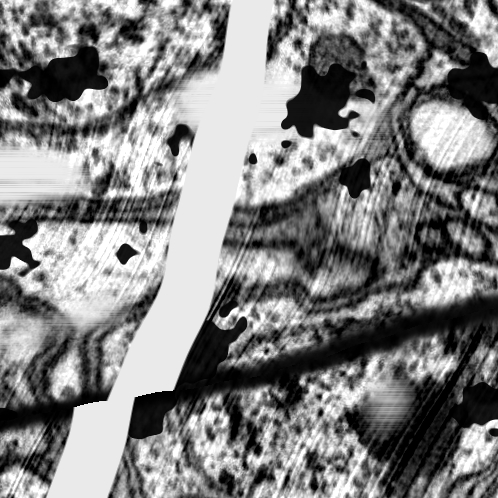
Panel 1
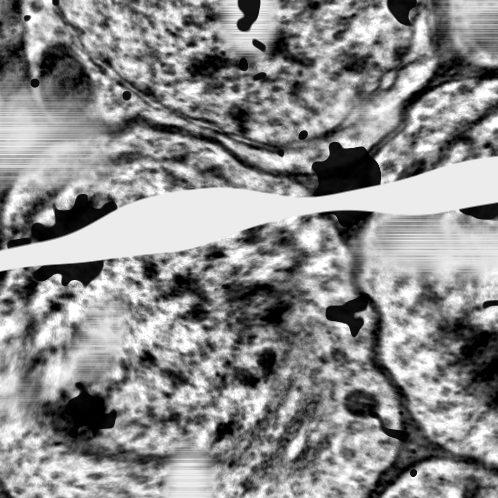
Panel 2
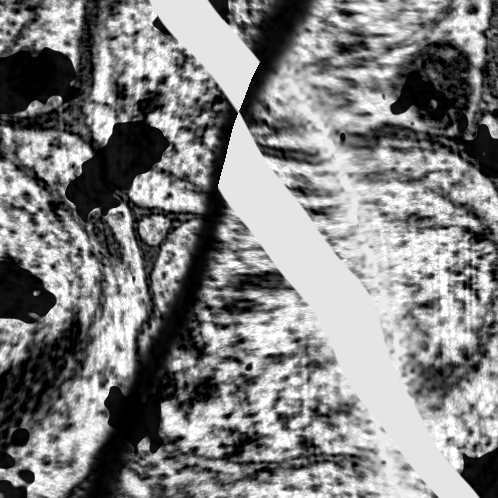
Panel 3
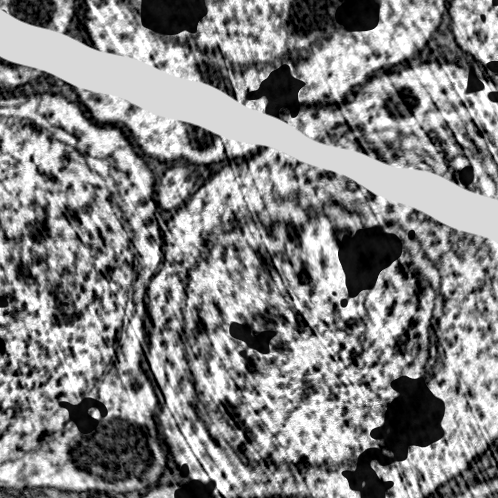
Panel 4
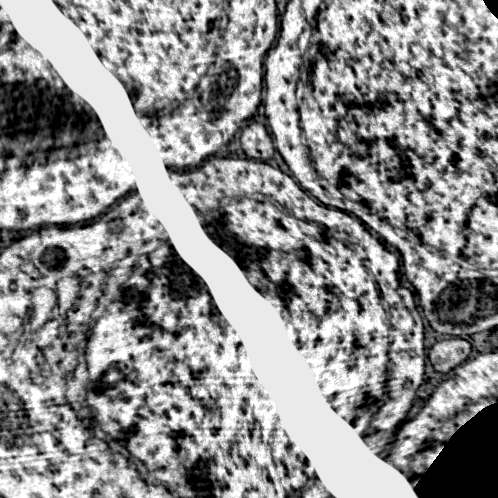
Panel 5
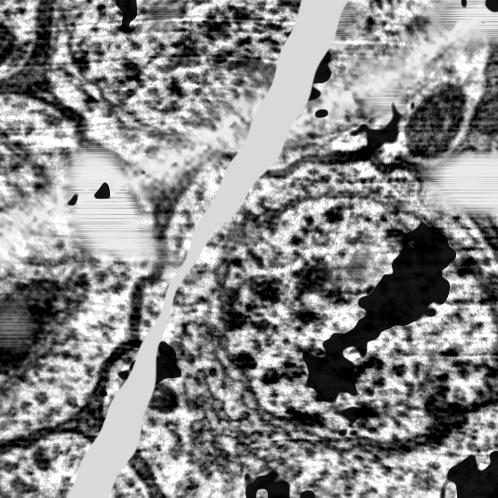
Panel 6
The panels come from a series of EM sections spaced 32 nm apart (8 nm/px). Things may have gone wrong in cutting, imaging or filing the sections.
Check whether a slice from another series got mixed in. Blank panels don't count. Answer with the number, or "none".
1

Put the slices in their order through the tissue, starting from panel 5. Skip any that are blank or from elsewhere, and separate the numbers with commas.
5, 3, 2, 6, 4

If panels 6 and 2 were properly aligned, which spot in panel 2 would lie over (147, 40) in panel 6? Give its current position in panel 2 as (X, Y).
(326, 29)

